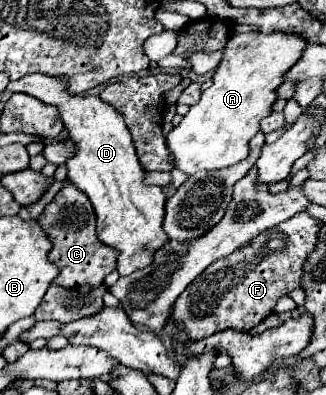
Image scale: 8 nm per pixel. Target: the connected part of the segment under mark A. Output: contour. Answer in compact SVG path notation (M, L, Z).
M248 32L248 34L230 36L230 40L226 42L222 62L220 62L218 70L214 72L212 86L202 92L200 102L190 106L190 110L182 118L182 122L176 128L172 128L166 136L166 146L168 146L170 154L174 156L174 168L188 176L194 176L200 170L206 170L206 172L220 170L220 168L228 168L228 166L244 160L248 156L250 140L260 130L258 128L260 120L272 112L272 104L278 98L274 90L282 84L284 72L300 58L304 48L306 48L304 38L294 36L294 34L292 36L282 34L282 32L276 32L276 34Z

